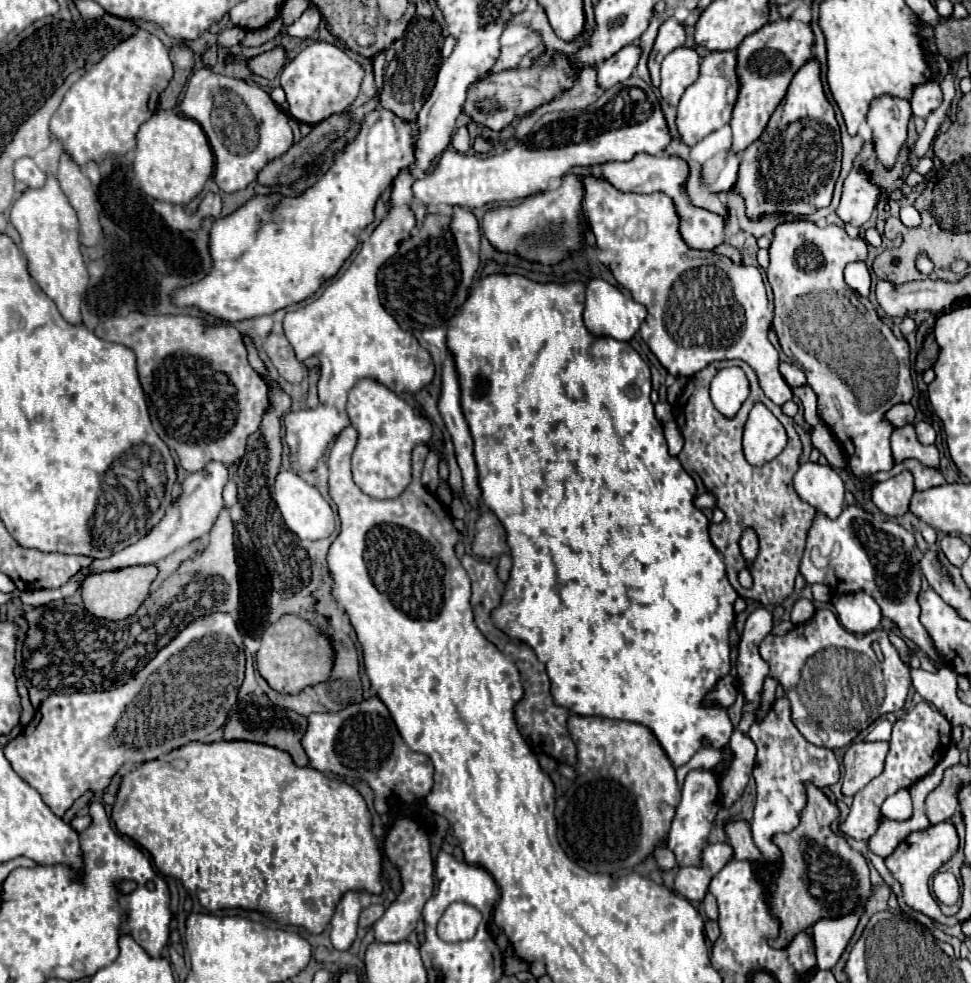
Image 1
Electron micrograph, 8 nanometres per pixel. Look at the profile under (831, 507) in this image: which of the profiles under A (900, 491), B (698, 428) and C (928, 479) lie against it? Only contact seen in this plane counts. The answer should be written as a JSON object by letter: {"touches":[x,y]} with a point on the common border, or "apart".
{"A":"apart","B":{"touches":[798,494]},"C":"apart"}

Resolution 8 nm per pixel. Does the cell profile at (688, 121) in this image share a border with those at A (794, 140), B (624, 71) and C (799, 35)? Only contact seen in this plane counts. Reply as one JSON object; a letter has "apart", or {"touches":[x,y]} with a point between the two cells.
{"A":"apart","B":"apart","C":{"touches":[737,84]}}

